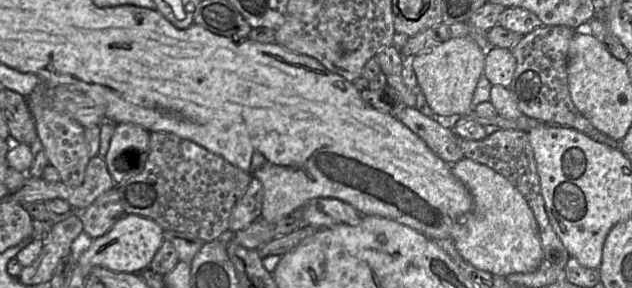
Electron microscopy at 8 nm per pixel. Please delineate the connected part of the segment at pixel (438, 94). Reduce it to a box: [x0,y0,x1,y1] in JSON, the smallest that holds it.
[412,37,485,121]

